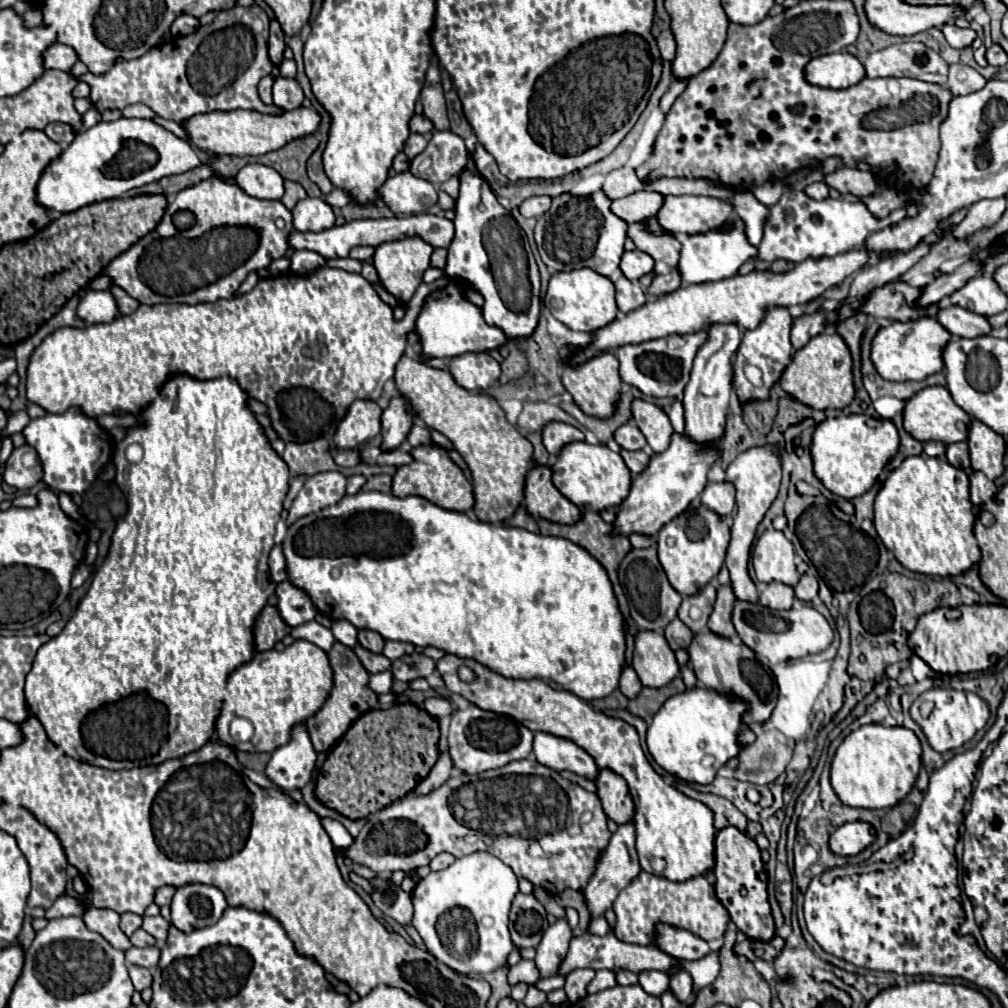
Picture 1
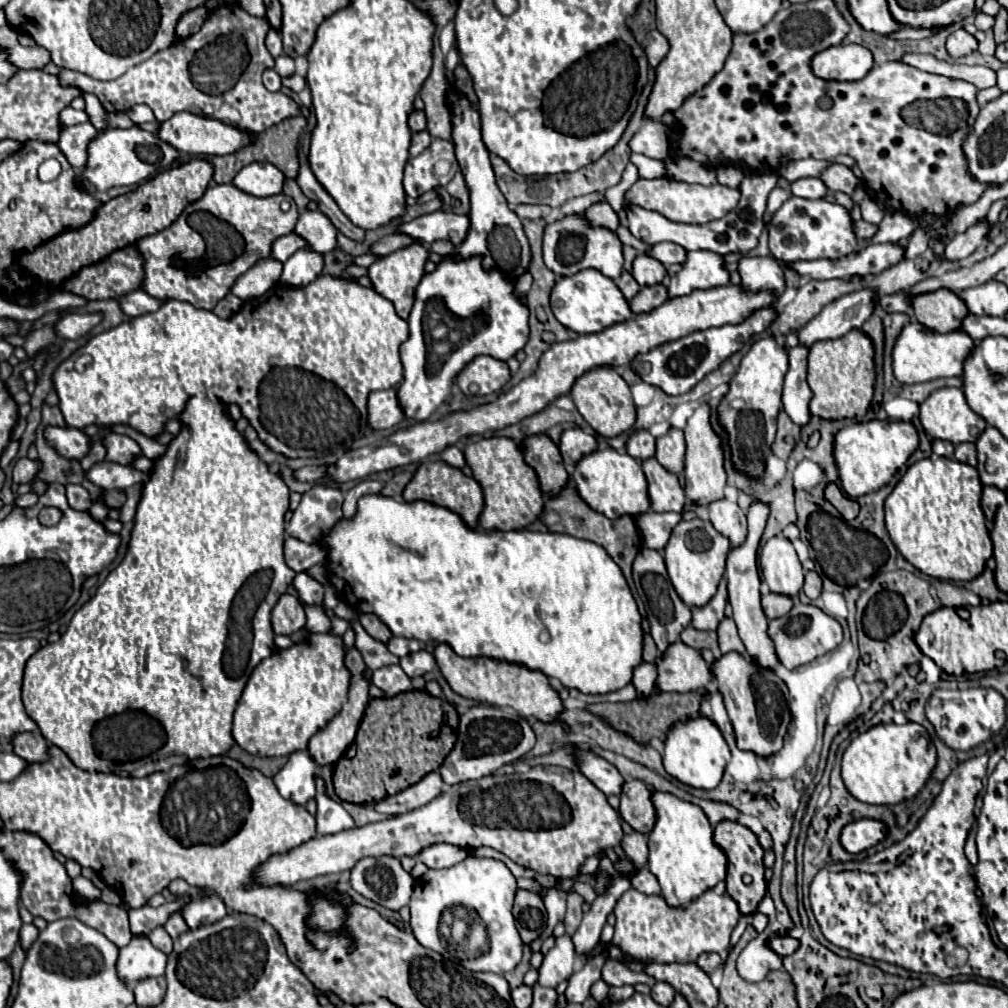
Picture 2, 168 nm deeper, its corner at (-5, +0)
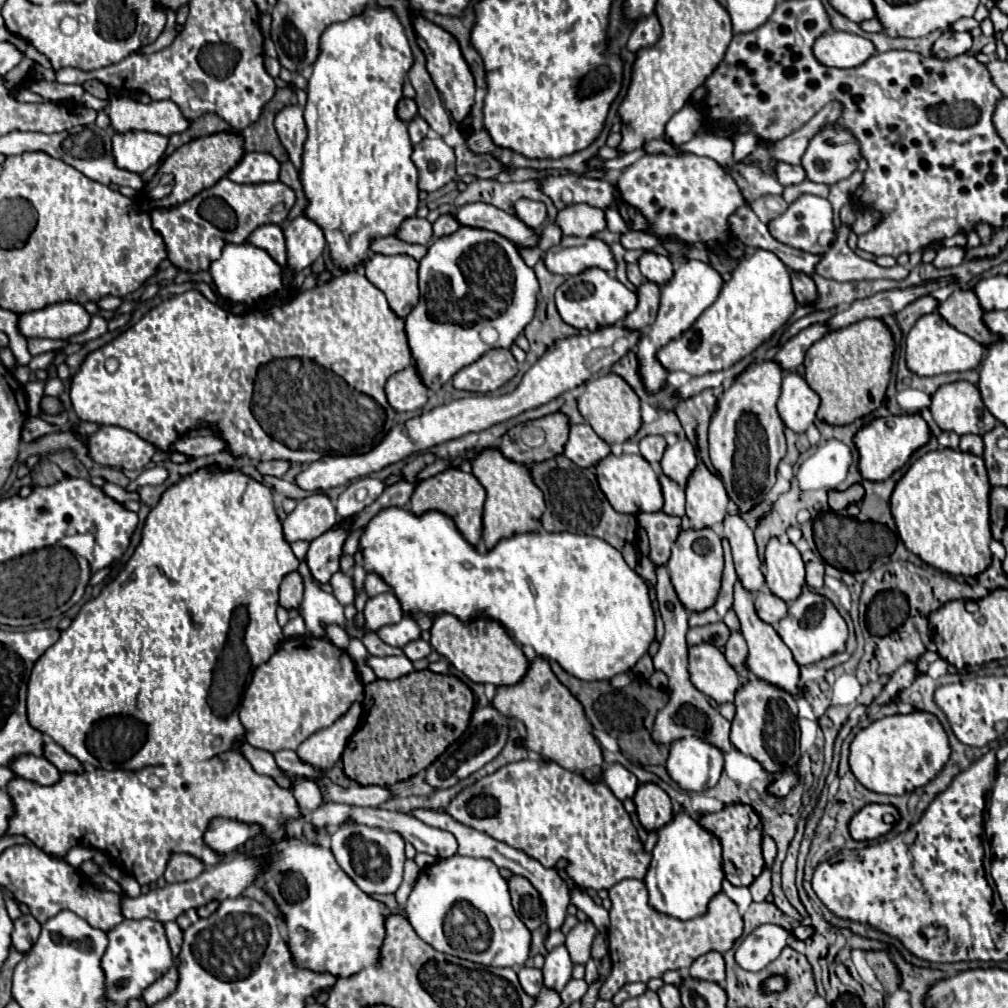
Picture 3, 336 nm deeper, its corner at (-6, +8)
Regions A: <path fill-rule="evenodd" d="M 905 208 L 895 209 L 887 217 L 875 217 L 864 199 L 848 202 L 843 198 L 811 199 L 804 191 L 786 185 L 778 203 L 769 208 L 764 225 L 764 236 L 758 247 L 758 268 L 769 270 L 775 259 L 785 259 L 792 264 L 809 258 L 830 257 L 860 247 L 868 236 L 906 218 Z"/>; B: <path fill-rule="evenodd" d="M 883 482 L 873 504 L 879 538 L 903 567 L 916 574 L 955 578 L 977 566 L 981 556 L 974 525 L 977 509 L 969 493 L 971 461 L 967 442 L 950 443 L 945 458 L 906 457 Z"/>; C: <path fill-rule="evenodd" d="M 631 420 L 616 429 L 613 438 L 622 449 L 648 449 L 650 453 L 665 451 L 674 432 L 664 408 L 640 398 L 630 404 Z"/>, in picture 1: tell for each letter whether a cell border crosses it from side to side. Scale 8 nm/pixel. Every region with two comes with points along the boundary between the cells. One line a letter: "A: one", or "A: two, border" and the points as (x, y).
A: one
B: two, border (944, 459), (956, 467), (968, 474)
C: two, border (631, 420), (636, 423), (637, 428), (642, 433), (647, 448)

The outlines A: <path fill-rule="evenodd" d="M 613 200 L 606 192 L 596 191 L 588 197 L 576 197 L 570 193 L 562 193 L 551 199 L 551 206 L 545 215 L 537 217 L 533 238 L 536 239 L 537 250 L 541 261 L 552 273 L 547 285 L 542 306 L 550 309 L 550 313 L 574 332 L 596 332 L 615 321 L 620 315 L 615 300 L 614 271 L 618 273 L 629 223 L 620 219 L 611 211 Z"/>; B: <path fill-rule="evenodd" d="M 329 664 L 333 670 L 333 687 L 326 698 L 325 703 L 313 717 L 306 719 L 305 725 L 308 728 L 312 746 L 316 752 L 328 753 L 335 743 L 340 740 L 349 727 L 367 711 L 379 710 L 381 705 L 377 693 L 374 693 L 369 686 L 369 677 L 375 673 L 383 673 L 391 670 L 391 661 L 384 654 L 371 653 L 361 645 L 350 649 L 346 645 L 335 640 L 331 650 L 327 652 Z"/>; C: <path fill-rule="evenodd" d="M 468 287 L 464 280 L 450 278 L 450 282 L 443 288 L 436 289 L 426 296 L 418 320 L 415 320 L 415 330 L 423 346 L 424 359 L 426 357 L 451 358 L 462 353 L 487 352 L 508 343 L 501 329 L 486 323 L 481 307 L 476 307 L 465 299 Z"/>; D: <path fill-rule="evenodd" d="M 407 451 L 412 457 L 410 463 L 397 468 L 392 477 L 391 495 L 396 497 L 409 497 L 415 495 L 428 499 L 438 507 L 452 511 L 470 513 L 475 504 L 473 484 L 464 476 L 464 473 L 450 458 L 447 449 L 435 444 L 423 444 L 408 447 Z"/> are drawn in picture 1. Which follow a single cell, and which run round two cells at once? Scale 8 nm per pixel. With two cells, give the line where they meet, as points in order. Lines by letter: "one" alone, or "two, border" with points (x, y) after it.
A: two, border (552, 273), (554, 271), (571, 270), (586, 266), (611, 278)
B: two, border (353, 649), (361, 665), (371, 674)
C: one
D: one

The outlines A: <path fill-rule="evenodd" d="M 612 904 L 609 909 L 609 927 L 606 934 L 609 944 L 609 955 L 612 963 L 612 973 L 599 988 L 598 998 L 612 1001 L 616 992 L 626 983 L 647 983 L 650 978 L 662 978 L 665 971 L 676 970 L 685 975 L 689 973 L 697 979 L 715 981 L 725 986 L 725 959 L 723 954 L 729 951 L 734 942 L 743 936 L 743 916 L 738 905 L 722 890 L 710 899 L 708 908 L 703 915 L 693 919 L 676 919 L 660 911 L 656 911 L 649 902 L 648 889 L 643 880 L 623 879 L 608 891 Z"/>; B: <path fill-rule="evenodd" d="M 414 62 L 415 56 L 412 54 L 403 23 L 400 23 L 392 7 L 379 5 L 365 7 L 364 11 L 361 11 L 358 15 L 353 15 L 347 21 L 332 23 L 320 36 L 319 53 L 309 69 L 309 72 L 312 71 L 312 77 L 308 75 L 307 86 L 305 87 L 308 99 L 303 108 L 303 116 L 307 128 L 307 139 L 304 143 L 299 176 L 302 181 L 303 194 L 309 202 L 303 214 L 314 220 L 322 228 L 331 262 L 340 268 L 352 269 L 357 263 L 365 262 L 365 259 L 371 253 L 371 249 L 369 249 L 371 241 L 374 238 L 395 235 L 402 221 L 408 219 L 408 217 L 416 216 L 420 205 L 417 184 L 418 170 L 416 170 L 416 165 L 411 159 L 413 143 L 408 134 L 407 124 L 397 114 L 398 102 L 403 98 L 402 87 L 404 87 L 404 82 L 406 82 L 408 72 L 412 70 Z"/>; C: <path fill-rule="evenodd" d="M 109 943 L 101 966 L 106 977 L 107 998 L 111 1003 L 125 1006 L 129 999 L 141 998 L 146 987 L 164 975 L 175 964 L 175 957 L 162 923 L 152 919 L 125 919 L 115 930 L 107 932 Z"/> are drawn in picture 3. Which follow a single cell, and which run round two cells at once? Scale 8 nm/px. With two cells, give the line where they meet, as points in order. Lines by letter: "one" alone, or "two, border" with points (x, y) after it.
A: two, border (723, 953), (717, 950), (708, 950), (691, 964), (688, 972)
B: one
C: one

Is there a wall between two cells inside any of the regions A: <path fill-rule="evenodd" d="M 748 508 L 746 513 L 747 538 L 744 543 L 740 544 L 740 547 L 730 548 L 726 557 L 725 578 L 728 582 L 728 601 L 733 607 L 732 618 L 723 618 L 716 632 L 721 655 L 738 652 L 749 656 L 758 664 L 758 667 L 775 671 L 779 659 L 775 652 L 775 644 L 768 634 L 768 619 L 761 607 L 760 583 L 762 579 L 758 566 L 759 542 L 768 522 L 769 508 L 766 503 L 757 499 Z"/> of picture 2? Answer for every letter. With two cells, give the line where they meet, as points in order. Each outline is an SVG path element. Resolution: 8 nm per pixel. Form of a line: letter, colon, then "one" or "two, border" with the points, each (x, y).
A: two, border (732, 618), (738, 636), (745, 654)

